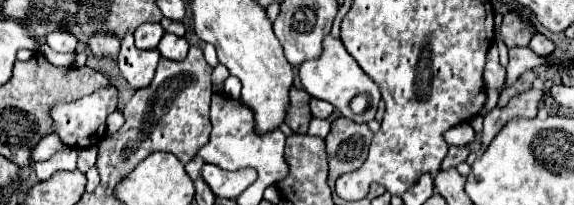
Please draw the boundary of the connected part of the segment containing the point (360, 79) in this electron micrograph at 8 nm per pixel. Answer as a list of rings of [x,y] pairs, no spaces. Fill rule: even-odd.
[[[327,35],[323,39],[323,51],[317,59],[311,59],[311,61],[303,61],[299,65],[299,79],[301,79],[301,85],[303,89],[315,97],[315,99],[323,99],[323,101],[329,101],[335,109],[339,109],[339,113],[343,117],[349,117],[353,119],[355,123],[367,123],[375,117],[377,113],[377,103],[381,99],[381,93],[379,93],[379,87],[361,71],[361,67],[357,67],[357,61],[345,51],[343,43],[331,35]],[[359,93],[367,93],[369,95],[369,107],[365,109],[365,113],[361,115],[353,115],[351,107],[349,107],[349,101],[359,95]]]

